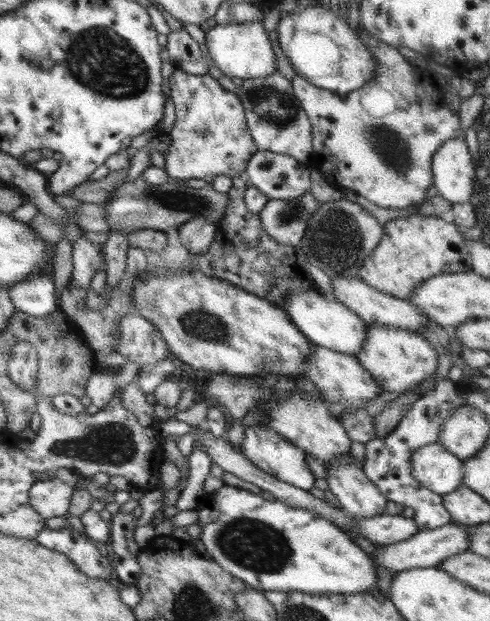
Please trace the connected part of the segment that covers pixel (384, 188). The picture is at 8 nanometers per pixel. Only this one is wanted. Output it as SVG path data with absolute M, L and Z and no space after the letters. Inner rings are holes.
M354 26L354 30L356 30L357 36L361 37L364 45L369 49L369 52L373 54L373 58L377 61L377 75L374 76L372 80L366 82L361 88L354 89L354 91L344 94L316 87L306 78L298 75L291 81L296 97L301 101L302 110L306 113L312 127L313 149L312 153L307 157L306 164L309 165L309 167L316 167L325 181L331 184L334 189L339 191L352 191L352 193L364 197L378 206L384 208L403 208L413 204L420 204L426 199L426 193L428 193L429 188L433 186L431 161L434 157L434 153L437 153L438 149L440 149L447 140L460 137L460 117L458 117L458 113L452 113L452 111L448 109L448 106L442 105L438 87L434 87L432 81L430 81L430 87L416 87L416 85L420 83L418 77L422 75L420 69L418 69L418 67L413 67L396 48L392 48L391 45L385 44L377 37L371 36L368 32L365 32L362 27Z

